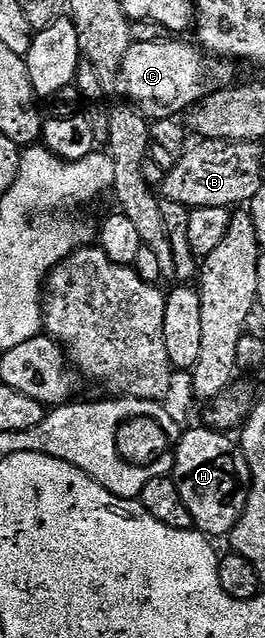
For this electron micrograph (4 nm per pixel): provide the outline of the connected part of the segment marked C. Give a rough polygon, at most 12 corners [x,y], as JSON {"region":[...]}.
{"region":[[132,42],[123,87],[148,120],[224,86],[226,62],[194,42]]}

